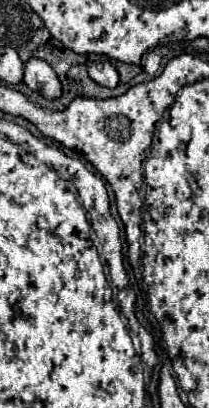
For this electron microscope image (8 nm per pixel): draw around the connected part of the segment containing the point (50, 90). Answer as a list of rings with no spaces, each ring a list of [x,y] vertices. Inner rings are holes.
[[[31,58],[25,62],[25,76],[23,82],[31,88],[41,92],[45,98],[57,98],[61,94],[61,84],[57,74],[53,72],[53,68],[39,60],[39,58]]]

